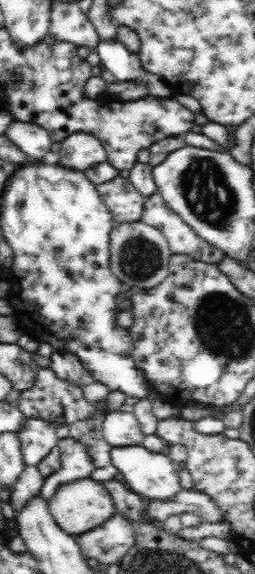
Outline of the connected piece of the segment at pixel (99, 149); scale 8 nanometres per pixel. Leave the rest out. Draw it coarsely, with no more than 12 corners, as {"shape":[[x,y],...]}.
{"shape":[[74,130],[62,140],[63,165],[84,170],[107,162],[94,132]]}

